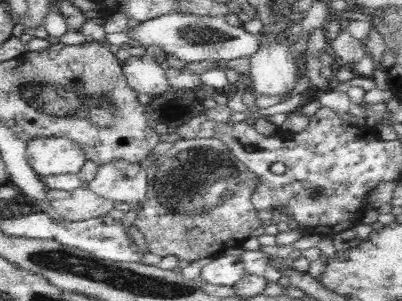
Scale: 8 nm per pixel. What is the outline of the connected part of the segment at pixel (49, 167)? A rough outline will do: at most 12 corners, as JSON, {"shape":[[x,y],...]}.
{"shape":[[39,137],[26,146],[31,170],[77,175],[86,154],[67,137]]}

